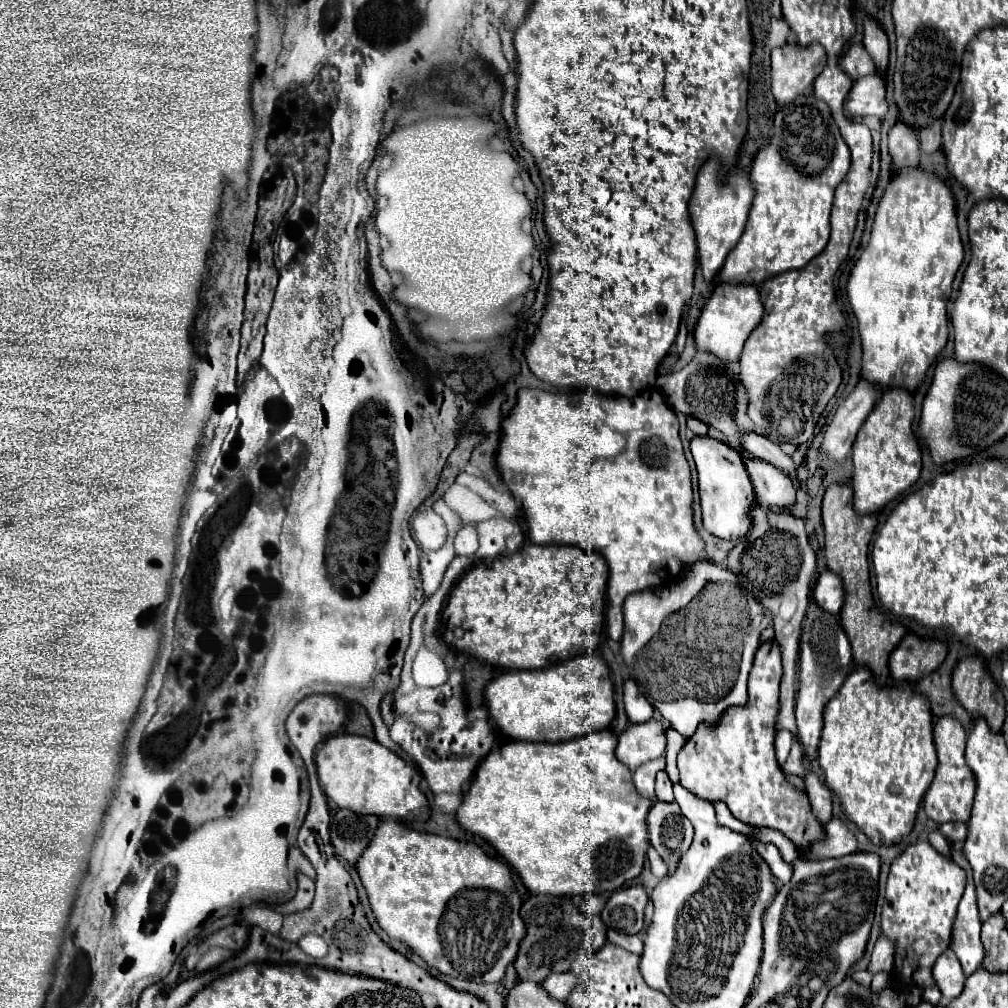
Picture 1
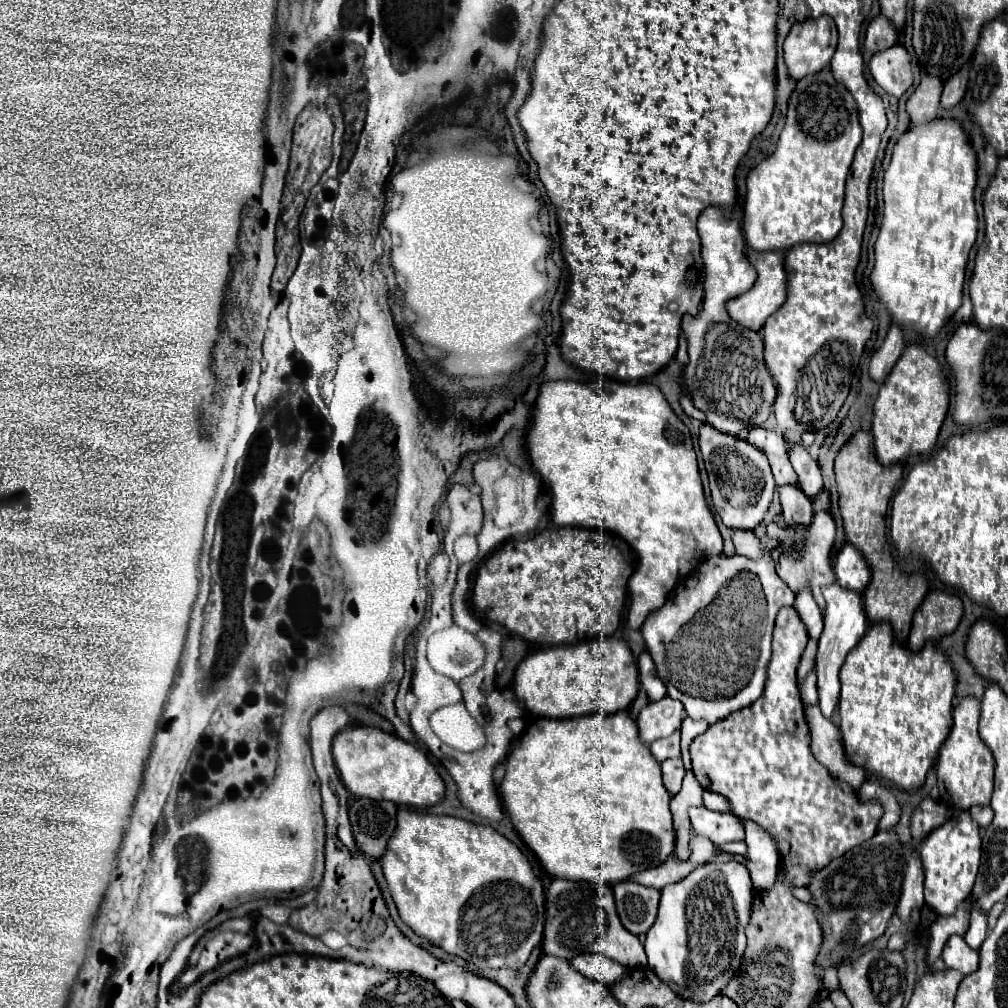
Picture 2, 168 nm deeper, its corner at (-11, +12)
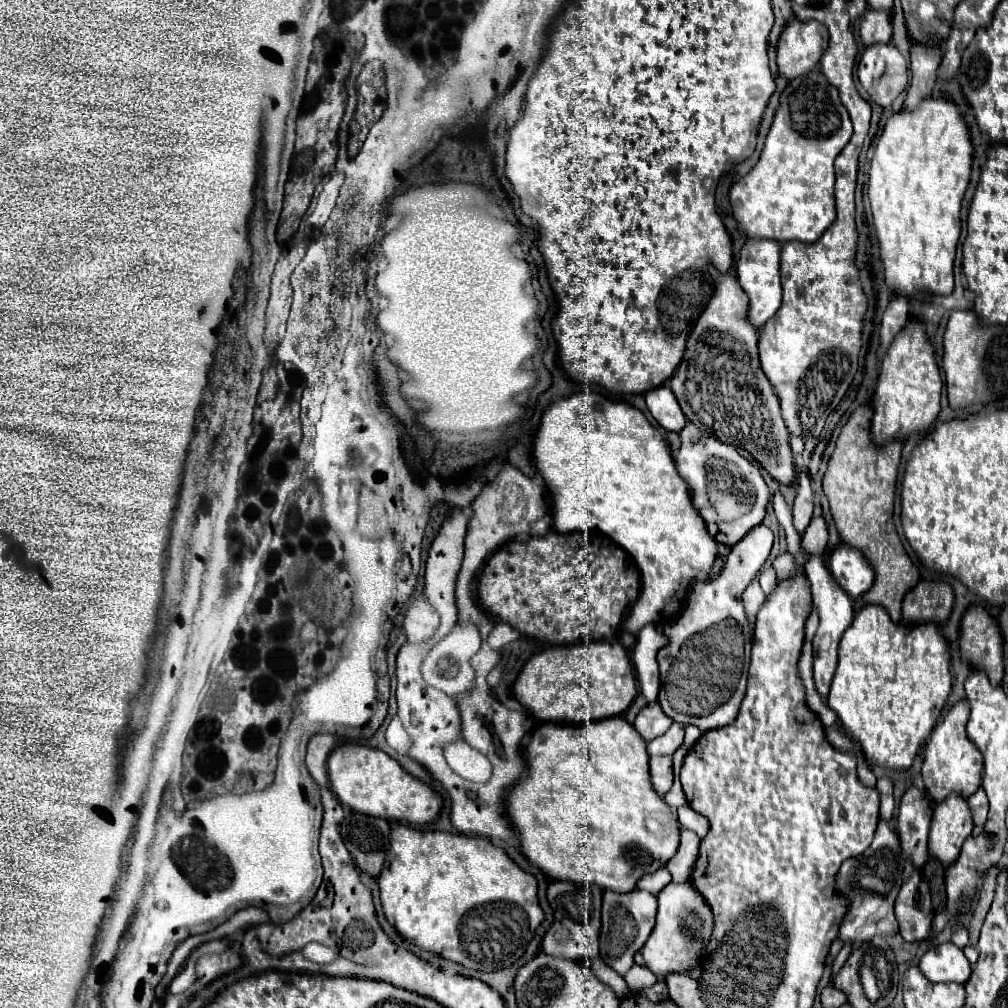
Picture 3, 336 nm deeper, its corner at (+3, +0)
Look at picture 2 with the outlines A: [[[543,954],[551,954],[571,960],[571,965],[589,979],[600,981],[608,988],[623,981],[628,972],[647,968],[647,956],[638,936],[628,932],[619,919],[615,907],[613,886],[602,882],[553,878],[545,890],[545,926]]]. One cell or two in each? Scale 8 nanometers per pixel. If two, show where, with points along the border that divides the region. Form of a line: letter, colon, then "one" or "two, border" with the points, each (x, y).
A: two, border (570, 959), (583, 952), (599, 952), (616, 960), (628, 971)

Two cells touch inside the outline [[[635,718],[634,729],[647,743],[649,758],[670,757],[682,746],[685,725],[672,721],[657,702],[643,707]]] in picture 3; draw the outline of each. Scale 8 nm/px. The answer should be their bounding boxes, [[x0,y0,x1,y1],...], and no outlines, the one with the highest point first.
[[634,702,674,743],[646,723,685,758]]

